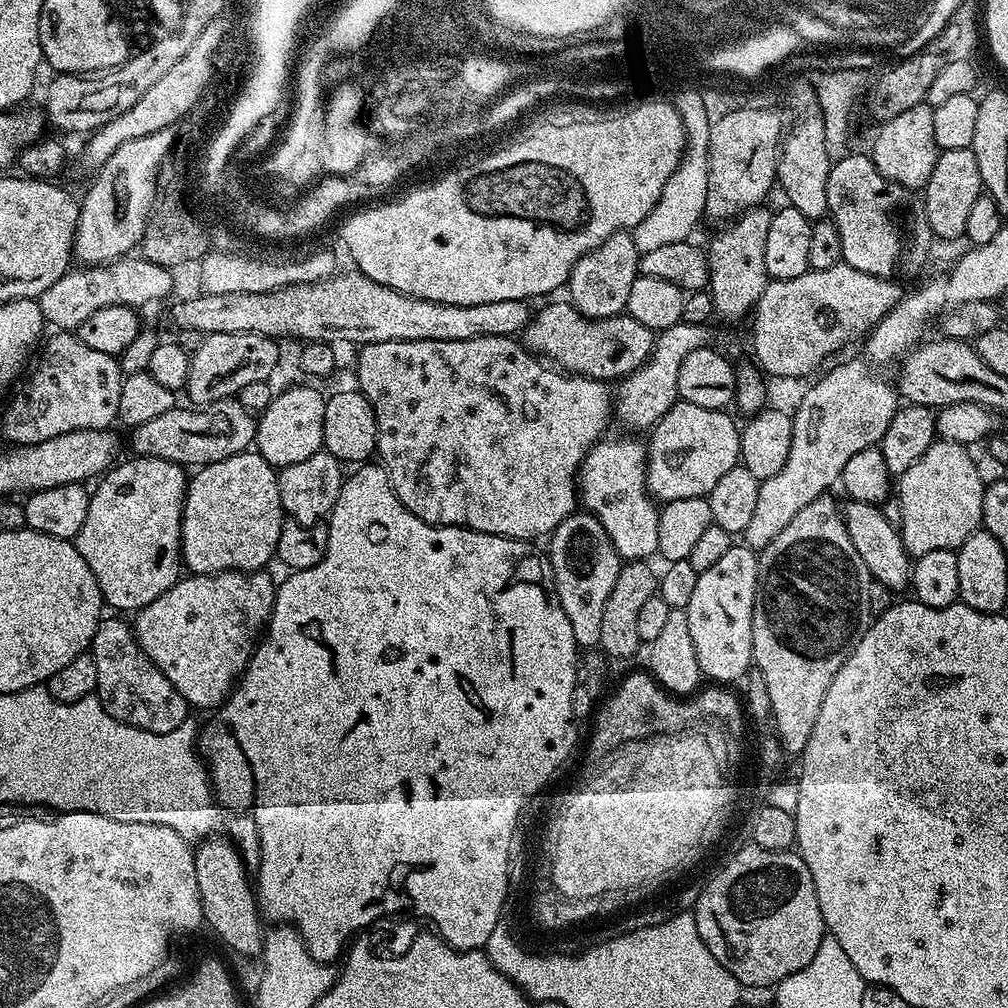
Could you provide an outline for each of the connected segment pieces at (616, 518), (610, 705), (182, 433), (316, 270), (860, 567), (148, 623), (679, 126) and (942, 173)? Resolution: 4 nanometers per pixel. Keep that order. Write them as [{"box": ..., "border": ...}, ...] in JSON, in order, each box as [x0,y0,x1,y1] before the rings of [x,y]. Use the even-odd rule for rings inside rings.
[{"box":[578,434,660,561],"border":[[[632,434],[624,435],[628,436],[609,435],[602,438],[585,454],[578,473],[578,496],[583,507],[596,516],[606,534],[610,534],[610,542],[614,542],[614,550],[620,555],[621,561],[648,560],[658,553],[660,508],[648,491],[648,450],[645,441],[635,440]]]},{"box":[586,671,746,754],"border":[[[647,671],[632,672],[612,692],[608,701],[599,705],[595,713],[596,725],[592,728],[592,737],[586,740],[587,751],[600,748],[606,754],[613,751],[615,744],[647,740],[650,736],[658,736],[664,728],[679,728],[681,723],[689,724],[699,720],[717,720],[720,715],[730,722],[741,722],[746,714],[745,705],[732,692],[727,692],[724,686],[708,686],[697,691],[691,698],[677,698],[669,694],[656,683]]]},{"box":[131,398,257,466],"border":[[[225,398],[188,408],[171,408],[166,414],[131,429],[133,453],[136,456],[157,456],[181,466],[203,466],[222,462],[222,458],[230,458],[253,447],[257,417],[245,410],[239,398]]]},{"box":[199,250,335,294],"border":[[[328,250],[310,253],[296,262],[264,262],[257,258],[254,263],[243,263],[239,256],[226,252],[211,252],[199,261],[200,284],[204,292],[210,294],[264,293],[287,284],[312,283],[320,279],[328,279],[335,273],[335,256]]]},{"box":[752,494,874,754],"border":[[[828,494],[819,496],[798,510],[786,530],[758,556],[760,569],[752,615],[752,658],[754,667],[762,670],[762,678],[766,678],[770,716],[773,721],[776,719],[779,747],[788,754],[803,754],[806,750],[810,730],[814,730],[818,710],[822,710],[822,698],[826,698],[834,674],[838,674],[874,619],[870,610],[872,575],[866,570],[866,562],[862,562],[858,550],[854,550],[854,542],[850,542],[841,505],[836,505],[830,497]]]},{"box":[134,571,277,709],"border":[[[267,571],[259,572],[215,572],[198,576],[185,575],[176,581],[166,594],[154,598],[134,616],[136,641],[142,650],[170,678],[174,690],[186,698],[193,709],[219,709],[244,675],[256,645],[265,631],[272,607],[276,601],[277,581],[268,577]]]},{"box":[340,100,686,306],"border":[[[648,100],[645,104],[640,104],[629,112],[621,111],[604,122],[577,122],[565,127],[546,125],[537,129],[533,136],[528,136],[525,140],[516,140],[513,144],[508,144],[505,148],[474,161],[473,164],[464,164],[461,168],[430,181],[429,184],[420,184],[397,200],[388,200],[385,204],[376,202],[371,206],[361,207],[356,210],[361,212],[346,217],[344,225],[340,228],[340,236],[344,239],[353,262],[356,263],[353,265],[366,278],[390,286],[402,294],[454,306],[477,306],[478,303],[503,302],[506,299],[527,301],[530,296],[544,296],[555,288],[563,289],[567,285],[568,276],[572,273],[578,258],[602,246],[602,242],[606,242],[610,234],[636,228],[638,222],[642,222],[642,218],[646,218],[646,214],[654,210],[662,194],[662,186],[666,186],[670,174],[674,174],[674,170],[679,166],[686,147],[684,123],[680,117],[679,107],[675,103],[667,104],[664,100]]]},{"box":[922,148,983,241],"border":[[[971,148],[943,150],[937,155],[934,170],[930,170],[930,178],[922,189],[926,222],[930,222],[930,230],[937,241],[956,240],[964,236],[970,210],[974,202],[978,202],[983,187],[982,174],[978,174],[978,158],[974,158]]]}]

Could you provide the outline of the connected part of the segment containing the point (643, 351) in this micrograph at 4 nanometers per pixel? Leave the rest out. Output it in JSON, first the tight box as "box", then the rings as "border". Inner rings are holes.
{"box":[522,302,657,382],"border":[[[570,302],[546,305],[531,317],[522,331],[522,343],[529,352],[547,358],[557,369],[569,374],[591,376],[593,380],[605,382],[619,381],[638,370],[638,366],[650,358],[656,337],[657,333],[642,326],[638,318],[621,314],[591,320]]]}

